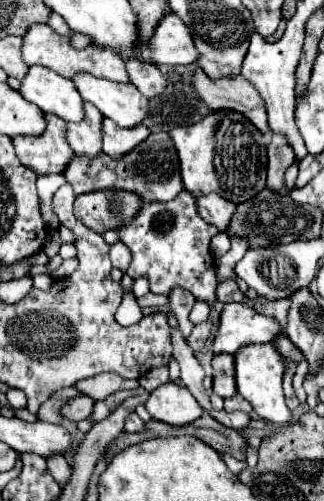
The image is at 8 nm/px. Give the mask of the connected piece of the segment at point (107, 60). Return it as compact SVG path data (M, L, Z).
M31 25L31 29L23 37L23 61L29 67L33 67L33 65L49 67L51 71L55 71L67 79L73 79L75 73L91 73L91 75L101 77L101 79L111 79L117 83L129 83L125 61L119 59L119 55L115 55L109 49L97 49L97 47L85 47L85 49L77 51L71 47L69 37L57 35L49 25Z

